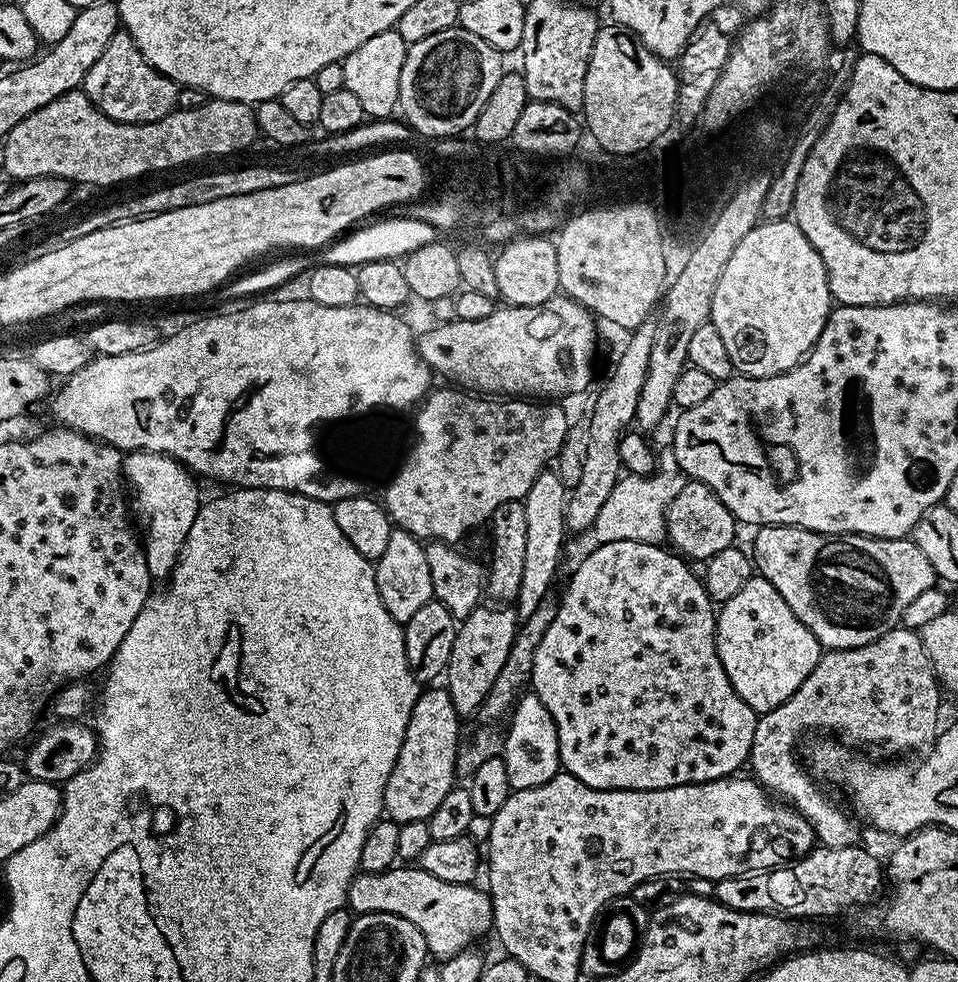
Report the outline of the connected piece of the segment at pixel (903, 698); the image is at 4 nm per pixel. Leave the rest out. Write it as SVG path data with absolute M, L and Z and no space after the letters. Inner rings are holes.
M892 626L886 634L874 638L874 642L866 642L866 646L825 651L818 666L806 674L806 682L782 702L780 709L765 712L757 719L750 757L751 775L773 797L801 812L812 824L816 839L823 847L855 844L861 839L857 821L852 821L822 792L809 769L800 765L795 752L800 735L825 728L828 731L825 733L853 749L924 750L935 743L941 727L940 692L942 696L942 685L924 645L924 637L913 628ZM792 712L800 713L795 716Z

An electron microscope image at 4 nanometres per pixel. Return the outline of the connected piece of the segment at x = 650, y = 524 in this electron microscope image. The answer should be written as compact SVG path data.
M664 444L656 454L656 468L649 476L621 475L610 496L598 512L594 525L596 540L606 542L646 542L663 545L668 534L668 504L678 496L688 477L681 470L670 444Z

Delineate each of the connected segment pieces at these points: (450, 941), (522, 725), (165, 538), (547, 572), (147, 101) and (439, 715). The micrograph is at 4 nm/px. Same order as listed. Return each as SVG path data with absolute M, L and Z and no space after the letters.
M393 866L387 872L360 872L348 887L347 907L353 913L389 912L414 922L426 938L428 951L437 961L454 958L465 951L479 936L493 931L492 897L472 884L442 882L418 866Z
M533 692L521 696L512 712L506 728L502 759L506 766L509 787L513 791L540 786L556 776L560 770L560 751L554 718Z
M163 451L130 452L122 460L122 480L130 489L130 512L142 537L146 566L153 581L167 581L178 562L186 534L190 534L190 526L194 526L194 518L202 503L200 488L196 485L197 477L179 460Z
M545 470L540 472L523 499L526 519L525 559L519 593L514 601L519 621L530 618L537 610L538 603L542 602L542 598L549 595L552 590L552 582L560 566L564 534L566 535L564 509L567 495L565 481L557 471Z
M123 30L115 32L110 42L106 42L106 50L102 50L98 62L90 66L90 74L86 74L82 85L82 91L98 111L106 114L106 118L123 124L145 124L166 118L176 111L180 90L181 85L154 70L154 66L142 58L142 50L138 50L134 38Z
M436 686L425 687L418 702L414 702L414 710L406 726L398 758L384 787L383 815L395 824L428 821L430 814L434 814L438 807L438 802L446 798L457 779L456 747L462 742L462 720L457 716L454 704L450 702L447 687L432 687Z

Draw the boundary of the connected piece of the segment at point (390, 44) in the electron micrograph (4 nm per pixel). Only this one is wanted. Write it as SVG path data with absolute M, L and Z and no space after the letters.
M395 30L374 34L374 38L366 38L358 50L351 52L343 60L344 86L355 94L362 106L365 117L373 121L387 121L397 111L400 102L400 83L402 82L402 62L406 62L409 44L402 34Z

